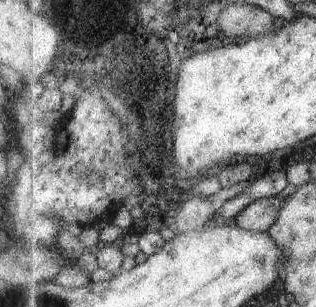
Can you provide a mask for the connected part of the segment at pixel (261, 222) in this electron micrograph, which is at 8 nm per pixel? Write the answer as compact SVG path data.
M279 196L258 199L247 206L234 220L241 229L268 232L277 222L285 205Z

